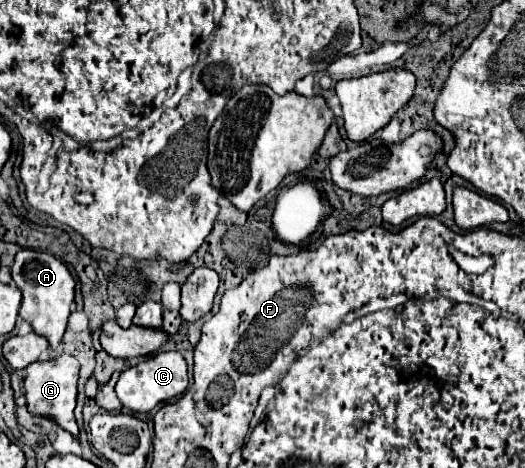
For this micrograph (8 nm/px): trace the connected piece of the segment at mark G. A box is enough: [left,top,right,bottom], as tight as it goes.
[26,355,78,437]

